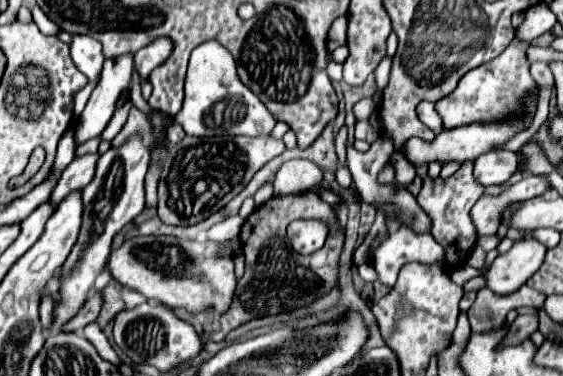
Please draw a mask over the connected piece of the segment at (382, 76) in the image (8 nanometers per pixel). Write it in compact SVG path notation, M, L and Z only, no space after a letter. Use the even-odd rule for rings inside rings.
M385 56L385 58L383 58L383 62L381 62L381 64L377 66L377 70L375 70L375 76L377 76L377 88L379 88L379 90L383 90L383 88L385 88L385 84L387 84L389 68L391 68L391 58L389 58L389 56Z

